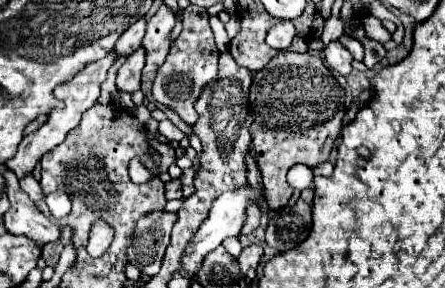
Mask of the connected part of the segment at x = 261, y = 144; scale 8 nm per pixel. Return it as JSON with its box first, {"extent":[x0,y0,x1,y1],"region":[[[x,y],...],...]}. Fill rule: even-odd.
{"extent":[250,52,346,210],"region":[[[280,52],[254,74],[250,86],[250,108],[254,112],[250,132],[262,174],[264,200],[270,210],[278,210],[286,206],[294,194],[294,188],[286,180],[288,170],[296,164],[314,168],[332,152],[346,114],[344,90],[332,70],[324,64],[322,56],[308,52]]]}

